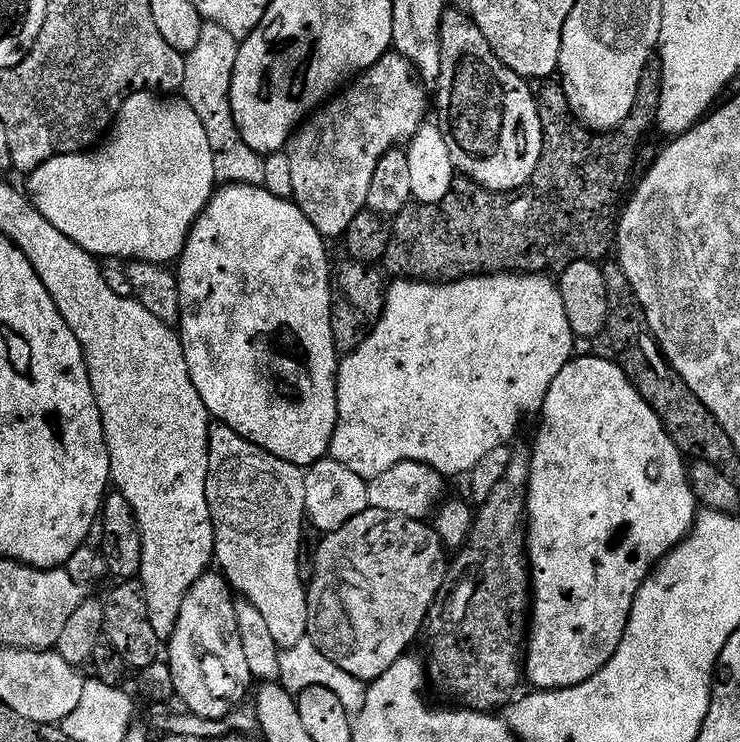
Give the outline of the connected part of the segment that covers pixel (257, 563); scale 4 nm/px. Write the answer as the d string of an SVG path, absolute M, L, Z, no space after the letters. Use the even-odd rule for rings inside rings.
M216 422L208 429L208 477L206 498L212 511L216 535L215 563L225 580L243 599L258 608L267 621L271 637L281 650L287 650L308 636L308 590L300 576L300 544L305 543L305 469L286 462L242 438L230 426Z

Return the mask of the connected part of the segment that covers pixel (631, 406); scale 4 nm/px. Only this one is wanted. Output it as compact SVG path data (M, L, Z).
M577 355L569 364L562 366L562 374L554 378L554 386L546 394L542 409L540 433L536 436L536 449L531 449L532 469L528 487L528 562L532 573L532 606L530 609L530 631L526 637L526 680L536 690L573 688L586 682L598 670L614 658L622 638L626 634L628 619L636 601L638 590L652 575L657 564L681 544L696 525L698 501L688 477L689 465L685 453L680 451L662 426L658 414L638 394L628 376L615 359L603 360L600 356Z

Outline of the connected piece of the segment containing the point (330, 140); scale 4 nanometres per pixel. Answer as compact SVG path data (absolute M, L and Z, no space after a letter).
M389 50L374 66L355 77L339 94L331 97L319 110L312 113L286 145L290 158L290 171L294 182L292 200L314 222L325 238L343 237L358 214L368 207L370 182L378 162L391 148L407 145L429 119L430 92L419 79L414 78L414 69L406 57Z

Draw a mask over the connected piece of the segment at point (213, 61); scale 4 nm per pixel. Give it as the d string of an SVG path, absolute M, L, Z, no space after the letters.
M205 23L198 38L198 46L185 55L186 82L182 99L202 118L206 126L206 138L210 138L210 150L214 154L214 174L221 185L259 184L266 182L266 159L261 153L250 150L242 142L242 134L234 122L234 110L230 106L230 86L234 78L234 62L238 62L240 44L222 26Z

